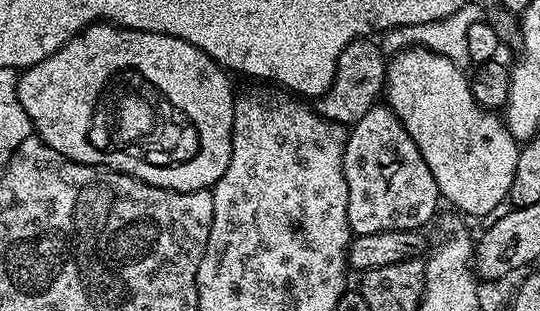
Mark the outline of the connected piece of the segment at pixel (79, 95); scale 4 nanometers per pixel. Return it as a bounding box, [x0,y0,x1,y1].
[16,24,238,190]

